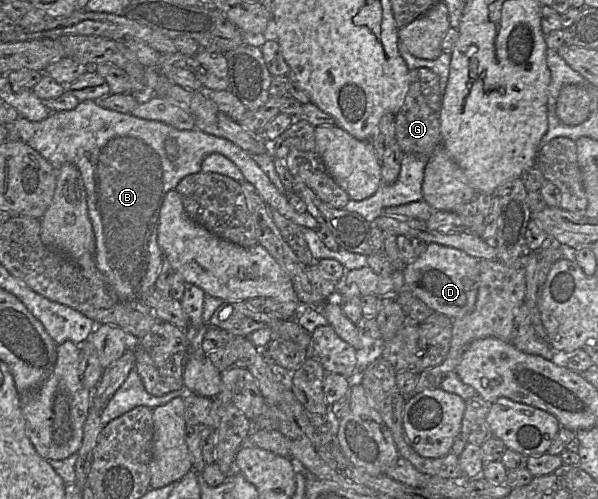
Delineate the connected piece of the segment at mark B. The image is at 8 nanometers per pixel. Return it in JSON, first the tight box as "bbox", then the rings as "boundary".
{"bbox":[27,100,368,300],"boundary":[[[85,100],[85,101],[81,101],[72,110],[52,112],[52,114],[48,116],[46,119],[40,121],[39,123],[36,123],[36,132],[32,137],[32,139],[27,142],[27,144],[30,147],[32,147],[34,150],[39,152],[49,163],[51,163],[51,165],[56,170],[58,170],[65,163],[74,164],[79,170],[84,182],[86,193],[87,193],[88,214],[93,226],[93,231],[96,239],[96,249],[95,249],[96,267],[104,275],[104,277],[106,278],[107,282],[109,283],[110,287],[115,292],[115,294],[123,300],[133,300],[133,299],[138,300],[138,298],[140,298],[140,293],[152,292],[156,288],[155,286],[156,280],[161,272],[161,267],[163,262],[163,254],[158,244],[158,224],[159,224],[160,209],[164,201],[165,195],[170,190],[175,190],[178,183],[185,176],[201,172],[202,161],[206,156],[212,153],[219,153],[226,156],[228,159],[230,159],[240,169],[245,180],[251,183],[256,188],[259,195],[268,206],[275,208],[287,219],[290,219],[292,222],[302,226],[302,232],[303,232],[304,238],[308,244],[308,247],[311,251],[314,261],[318,261],[324,258],[335,259],[345,267],[346,272],[368,266],[367,256],[365,255],[352,253],[341,248],[335,251],[327,248],[316,233],[316,229],[319,226],[319,223],[316,221],[316,219],[312,217],[312,215],[308,211],[304,213],[296,212],[292,208],[292,206],[289,204],[287,196],[279,192],[279,190],[271,182],[267,174],[261,169],[261,167],[252,158],[252,156],[248,152],[246,152],[245,150],[243,150],[242,148],[240,148],[239,146],[237,146],[236,144],[234,144],[233,142],[225,138],[217,137],[212,134],[205,133],[198,129],[179,130],[160,121],[146,120],[146,119],[133,116],[132,114],[121,113],[114,110],[105,109],[100,105],[98,105],[98,103],[94,100]]]}

